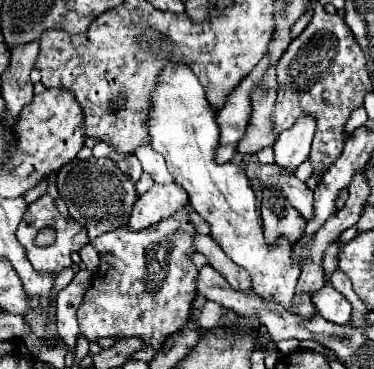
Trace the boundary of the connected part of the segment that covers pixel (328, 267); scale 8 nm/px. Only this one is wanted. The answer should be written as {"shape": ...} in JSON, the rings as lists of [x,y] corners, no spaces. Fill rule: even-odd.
{"shape":[[[333,242],[331,248],[329,248],[327,254],[325,254],[325,274],[327,274],[327,278],[329,278],[331,272],[337,268],[337,258],[335,258],[335,256],[337,256],[337,250],[339,250],[339,248],[337,248],[337,242]]]}

